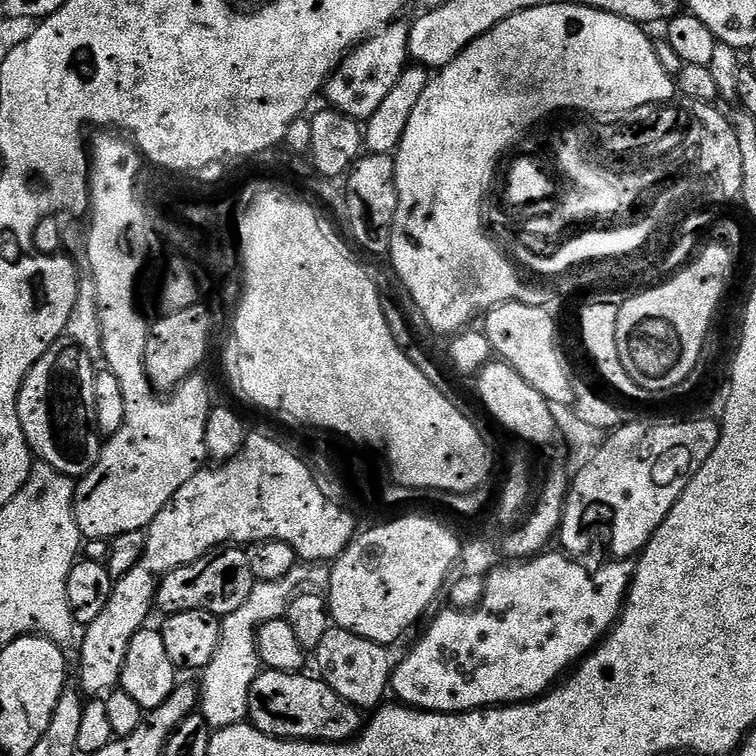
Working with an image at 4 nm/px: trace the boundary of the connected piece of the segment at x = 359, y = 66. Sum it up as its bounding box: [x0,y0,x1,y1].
[322,22,409,122]

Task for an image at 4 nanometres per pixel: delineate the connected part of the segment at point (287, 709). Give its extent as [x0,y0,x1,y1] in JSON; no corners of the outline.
[248,670,362,744]

